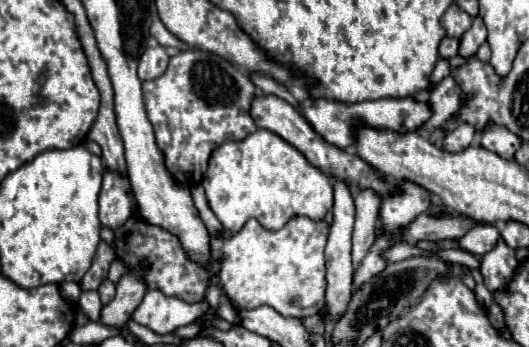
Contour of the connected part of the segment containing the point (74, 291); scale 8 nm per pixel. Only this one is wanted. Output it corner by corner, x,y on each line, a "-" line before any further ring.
66,281
66,283
62,283
62,293
64,293
64,297
68,297
68,301
78,301
80,291
82,291
80,285
74,283
74,281

